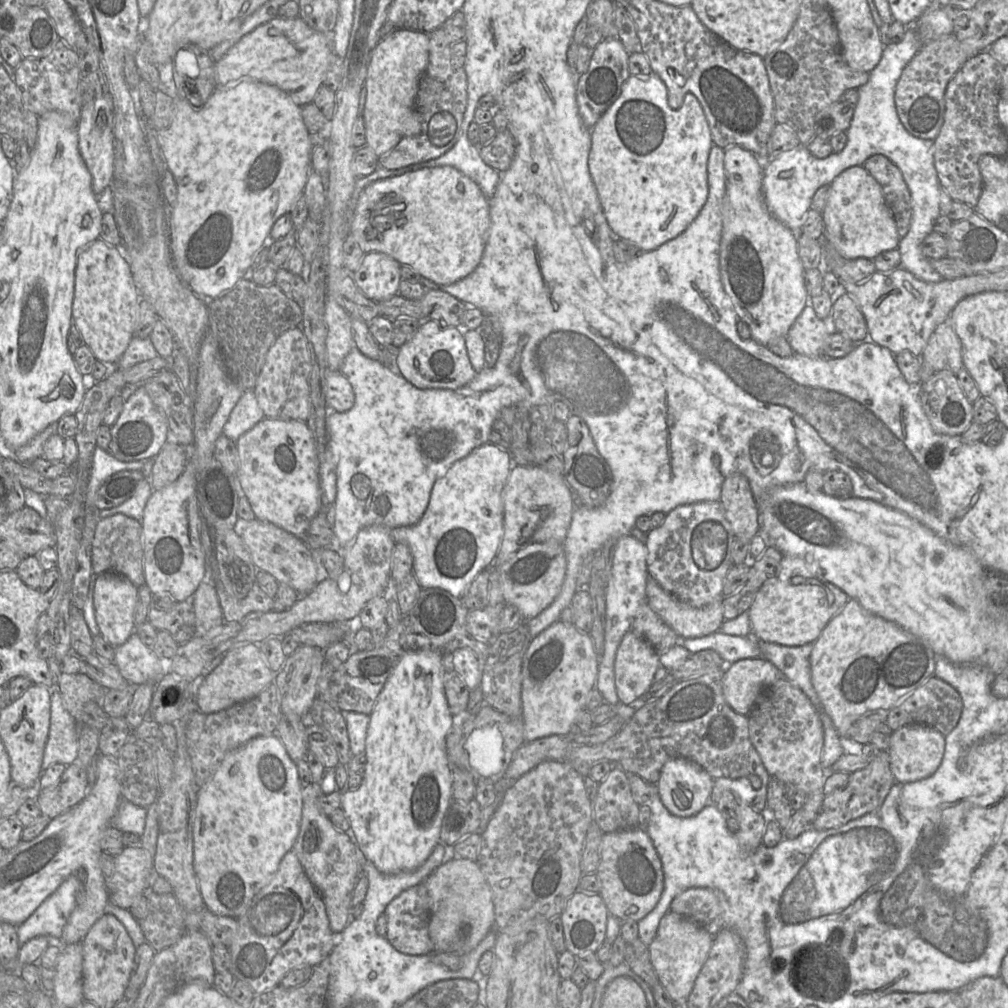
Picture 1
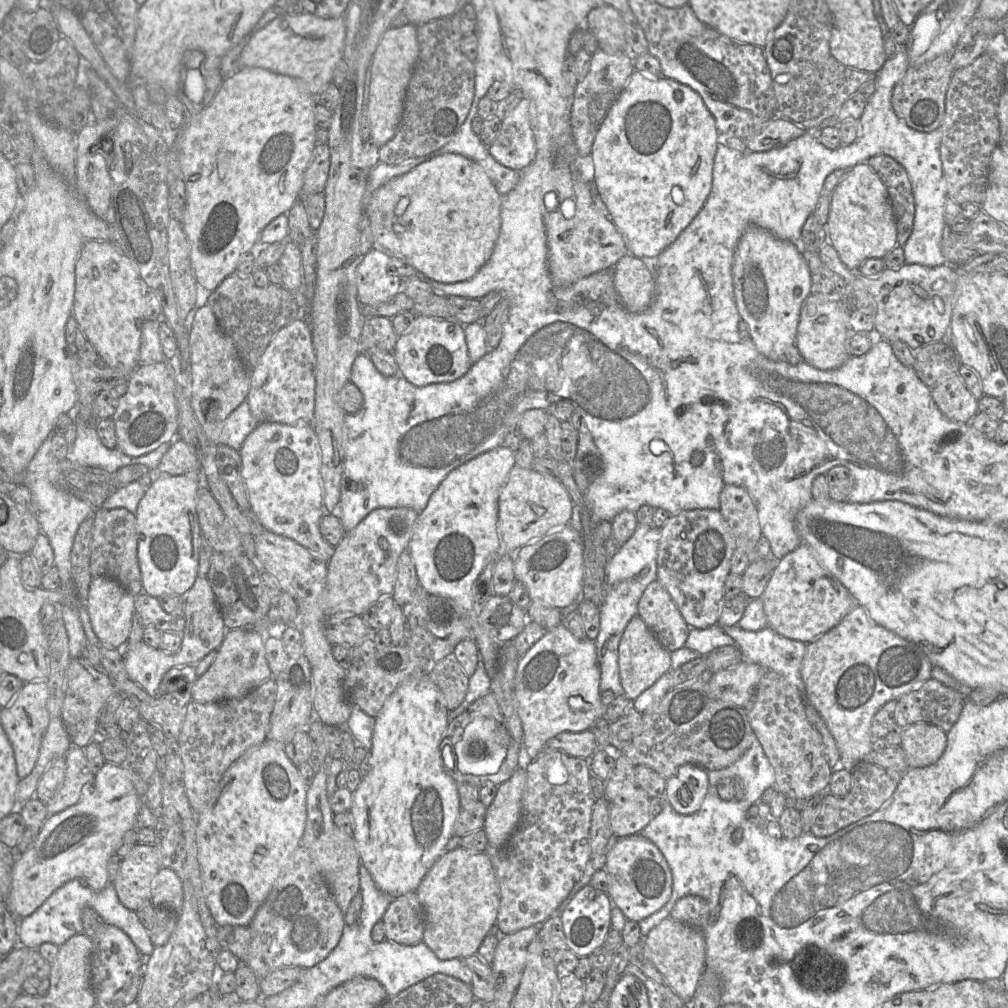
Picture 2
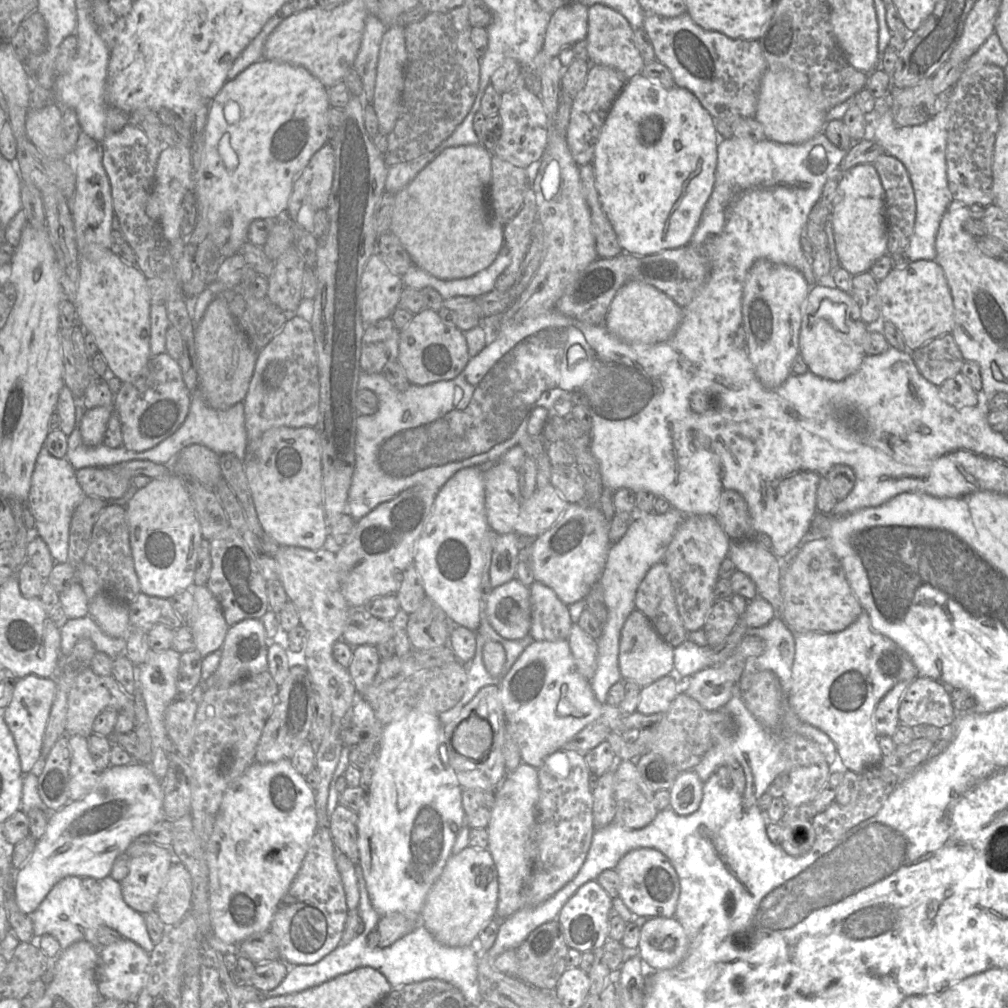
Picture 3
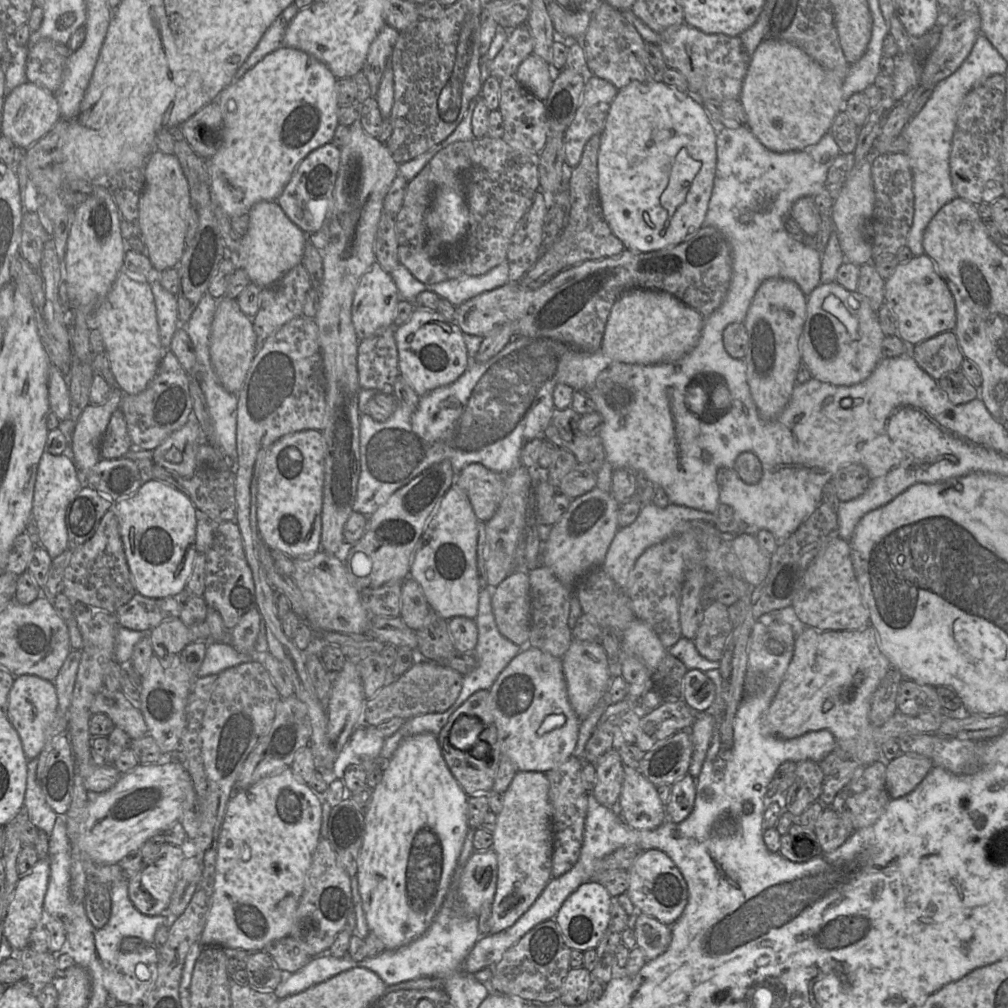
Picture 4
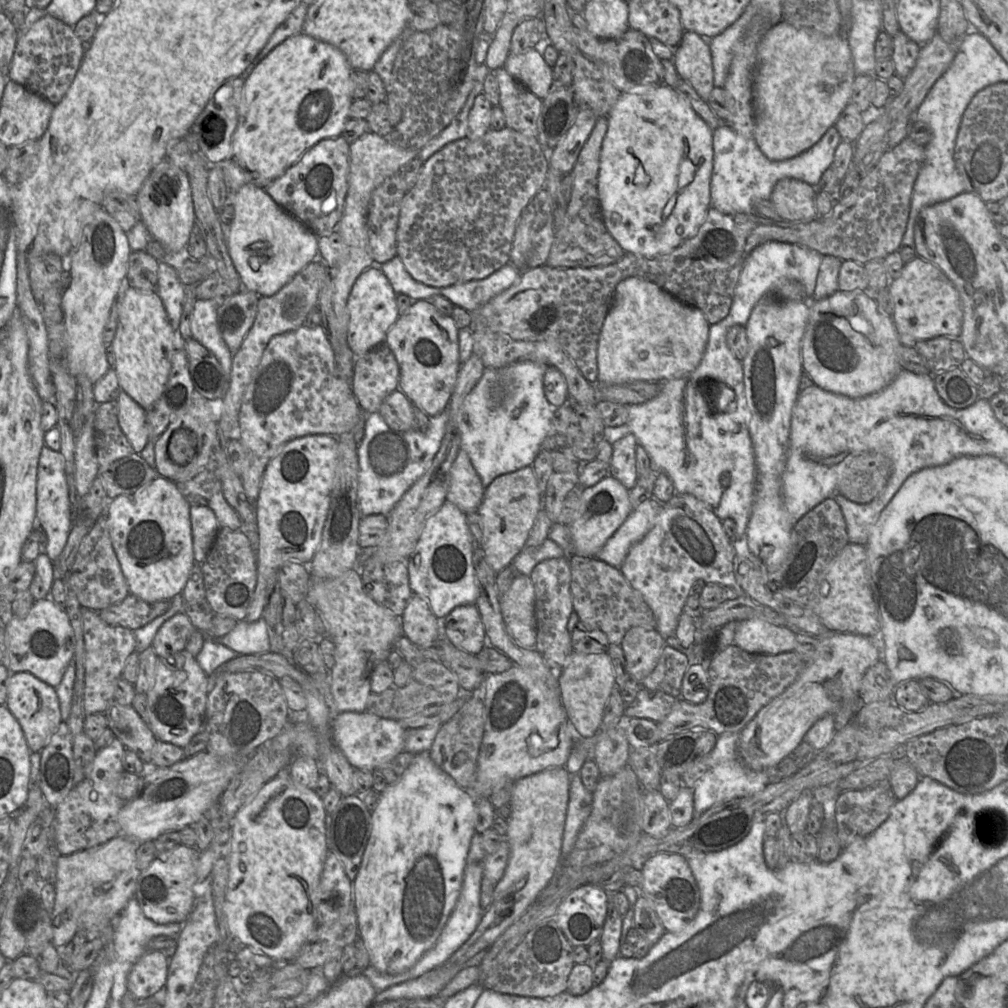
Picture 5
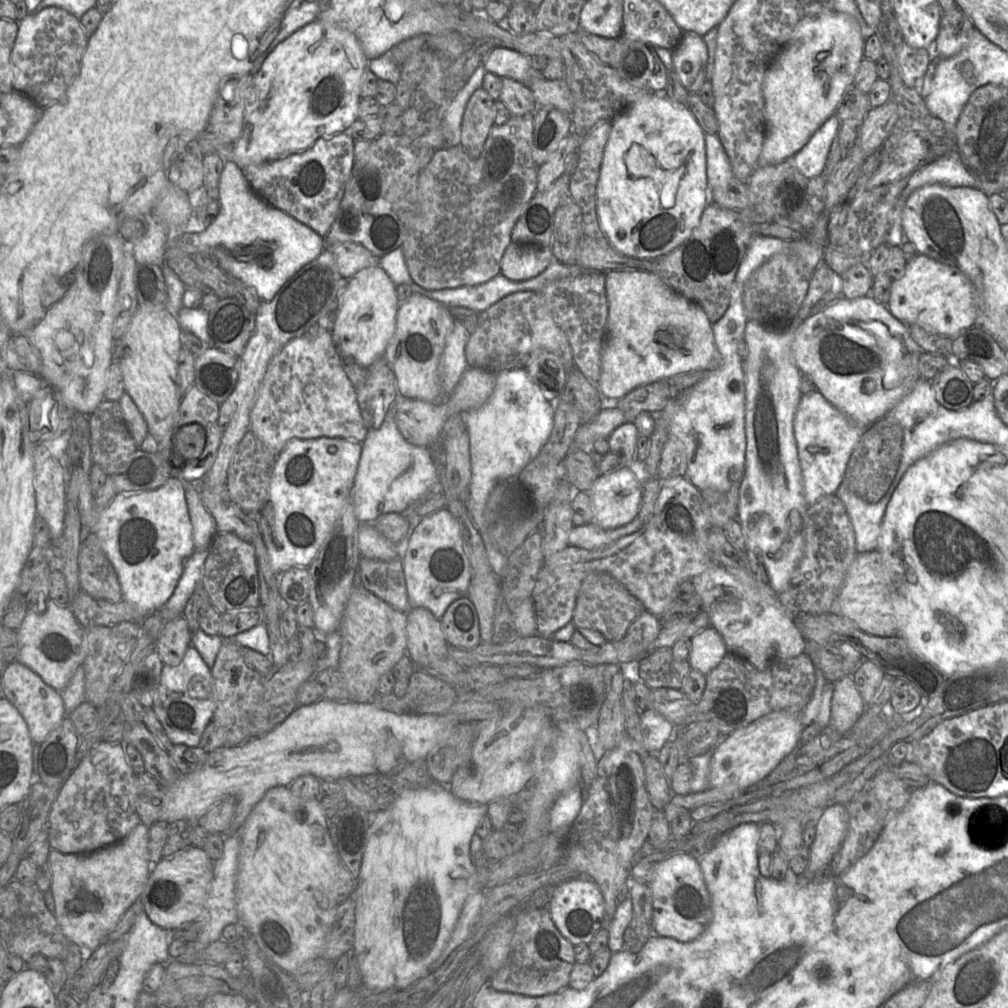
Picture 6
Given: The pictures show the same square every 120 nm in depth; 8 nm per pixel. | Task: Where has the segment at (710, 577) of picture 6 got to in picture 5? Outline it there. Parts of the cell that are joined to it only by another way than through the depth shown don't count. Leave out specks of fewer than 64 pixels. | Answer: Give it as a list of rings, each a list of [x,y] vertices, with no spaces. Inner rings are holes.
[[[748,619],[737,623],[733,643],[752,654],[780,654],[793,652],[796,634],[785,626]]]

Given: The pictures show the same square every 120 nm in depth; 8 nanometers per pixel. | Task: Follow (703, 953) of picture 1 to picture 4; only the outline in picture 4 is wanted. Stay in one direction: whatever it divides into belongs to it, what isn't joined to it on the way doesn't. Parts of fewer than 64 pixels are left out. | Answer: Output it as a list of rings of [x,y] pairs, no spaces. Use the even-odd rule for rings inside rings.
[[[643,913],[637,914],[635,934],[637,947],[643,951],[647,961],[662,955],[672,939],[670,926]]]

